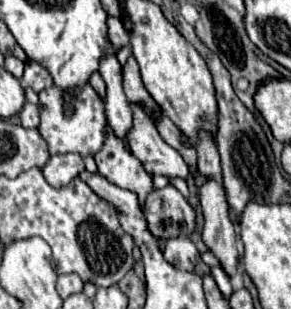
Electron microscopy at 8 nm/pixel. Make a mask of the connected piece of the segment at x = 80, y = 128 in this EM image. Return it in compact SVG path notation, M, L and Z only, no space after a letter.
M52 85L50 89L40 91L38 97L40 97L40 103L44 105L44 109L40 111L40 127L38 127L38 131L46 139L50 155L56 155L56 153L80 153L84 157L84 155L94 155L102 147L102 143L104 143L104 131L102 129L104 129L104 123L106 123L104 103L90 85L86 85L82 89L82 93L76 97L76 111L74 111L74 115L70 119L66 119L62 115L62 89Z

